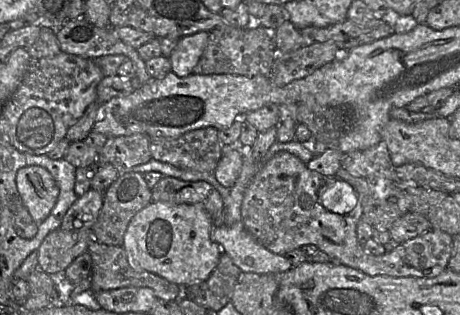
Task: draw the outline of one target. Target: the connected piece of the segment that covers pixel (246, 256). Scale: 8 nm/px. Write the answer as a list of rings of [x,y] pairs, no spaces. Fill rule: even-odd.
[[[242,221],[231,226],[214,226],[210,238],[219,244],[222,252],[229,255],[242,272],[277,274],[292,268],[286,255],[266,249],[246,230]]]

